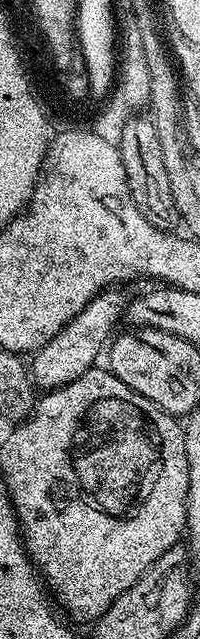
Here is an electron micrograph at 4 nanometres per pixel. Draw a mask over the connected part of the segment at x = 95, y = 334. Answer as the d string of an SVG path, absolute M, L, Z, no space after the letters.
M110 288L102 290L63 327L43 348L39 348L33 355L31 361L31 377L42 391L48 392L57 389L59 386L66 386L71 380L83 376L83 372L94 369L98 365L97 357L102 357L107 343L114 337L118 329L117 320L126 313L127 295L124 289Z

